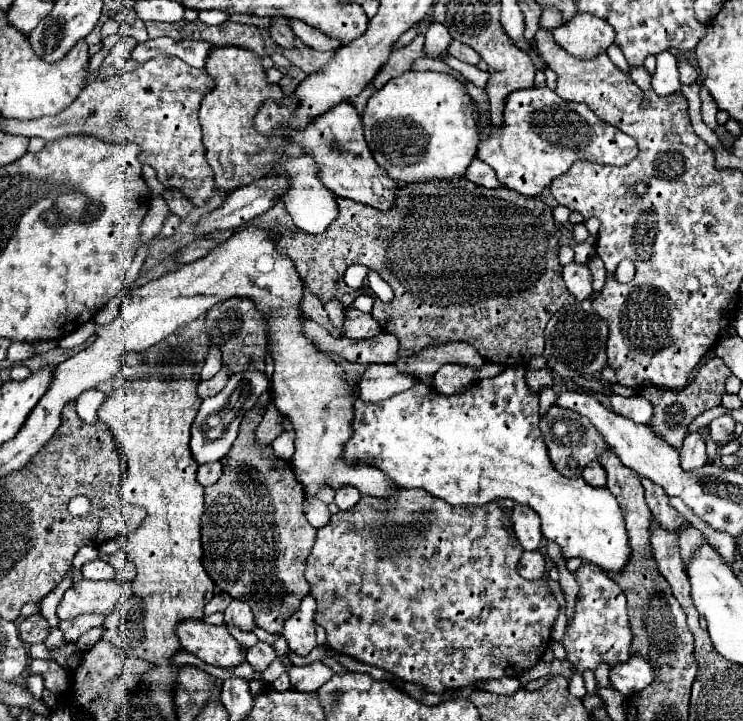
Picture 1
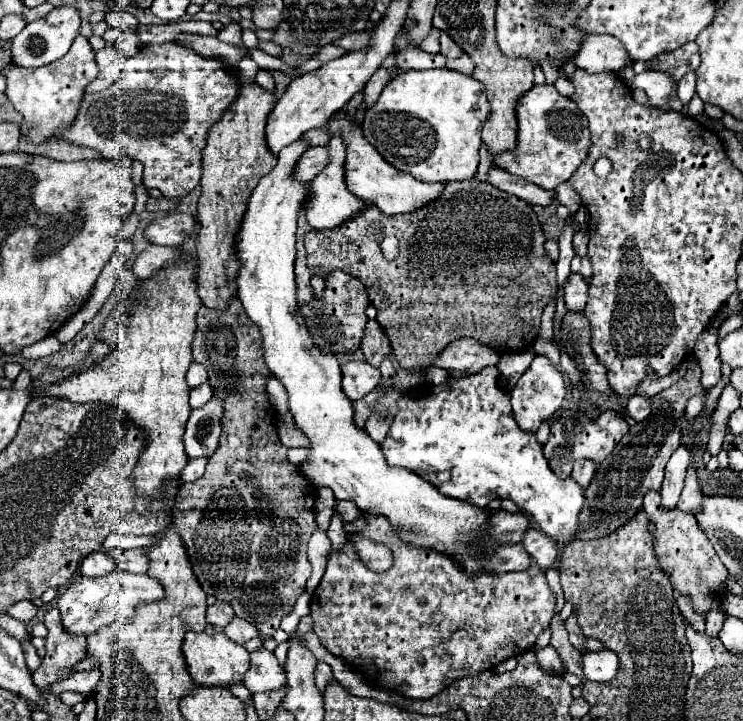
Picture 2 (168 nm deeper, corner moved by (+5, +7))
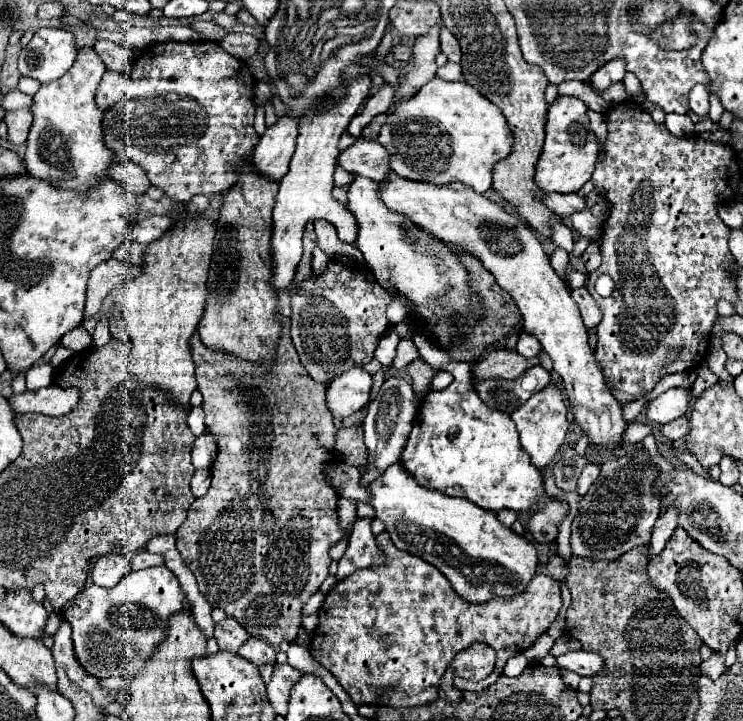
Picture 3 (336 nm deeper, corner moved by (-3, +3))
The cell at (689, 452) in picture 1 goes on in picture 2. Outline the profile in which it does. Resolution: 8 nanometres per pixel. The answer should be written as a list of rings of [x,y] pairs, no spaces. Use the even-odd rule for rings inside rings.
[[[679,446],[667,462],[665,480],[663,480],[663,486],[661,486],[663,504],[669,506],[669,508],[675,508],[677,502],[679,502],[679,494],[683,490],[687,466],[689,466],[689,446]]]

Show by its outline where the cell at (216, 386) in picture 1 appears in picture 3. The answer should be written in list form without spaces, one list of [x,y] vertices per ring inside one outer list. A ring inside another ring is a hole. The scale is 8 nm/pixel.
[[[197,406],[197,408],[191,408],[189,418],[187,418],[187,426],[189,426],[189,430],[193,432],[195,438],[201,436],[203,430],[207,430],[207,428],[205,428],[205,422],[203,422],[203,410],[201,410],[199,406]]]

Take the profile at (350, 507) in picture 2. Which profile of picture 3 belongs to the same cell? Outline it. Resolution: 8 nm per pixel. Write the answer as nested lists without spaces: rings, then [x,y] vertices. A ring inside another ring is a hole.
[[[359,518],[351,538],[345,556],[339,560],[339,570],[335,574],[337,582],[351,576],[359,568],[371,568],[383,564],[383,554],[379,554],[379,548],[375,544],[375,536],[371,532],[371,518]]]

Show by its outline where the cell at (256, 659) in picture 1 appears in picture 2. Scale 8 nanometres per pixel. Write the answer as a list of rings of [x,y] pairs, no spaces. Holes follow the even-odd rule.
[[[261,646],[255,652],[251,652],[251,668],[243,676],[243,682],[253,694],[265,692],[265,690],[275,690],[285,684],[285,672],[279,666],[273,652],[269,652]]]

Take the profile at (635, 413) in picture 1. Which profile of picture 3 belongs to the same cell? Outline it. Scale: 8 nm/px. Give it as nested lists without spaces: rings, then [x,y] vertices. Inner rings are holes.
[[[671,388],[665,394],[657,396],[647,404],[647,418],[655,424],[667,424],[685,416],[689,410],[689,390],[687,388]]]

